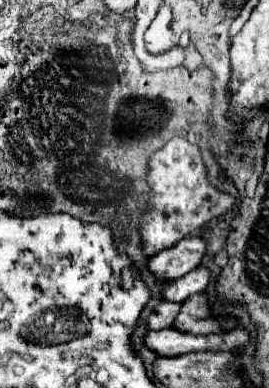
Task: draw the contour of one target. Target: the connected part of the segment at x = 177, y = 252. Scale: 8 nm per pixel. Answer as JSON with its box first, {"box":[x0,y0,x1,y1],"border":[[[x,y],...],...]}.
{"box":[149,237,207,279],"border":[[[185,237],[177,245],[159,251],[149,259],[149,269],[159,279],[177,279],[195,269],[207,251],[207,243],[201,237]]]}

